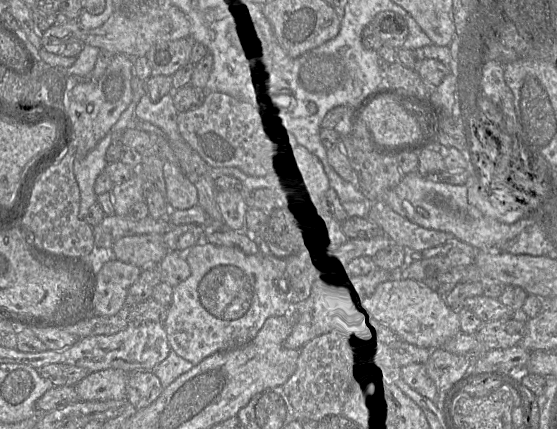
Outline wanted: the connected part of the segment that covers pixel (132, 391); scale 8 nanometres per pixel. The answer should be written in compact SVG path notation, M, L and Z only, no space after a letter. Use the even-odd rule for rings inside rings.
M134 372L127 382L126 400L138 411L151 405L162 391L161 382L153 372Z

